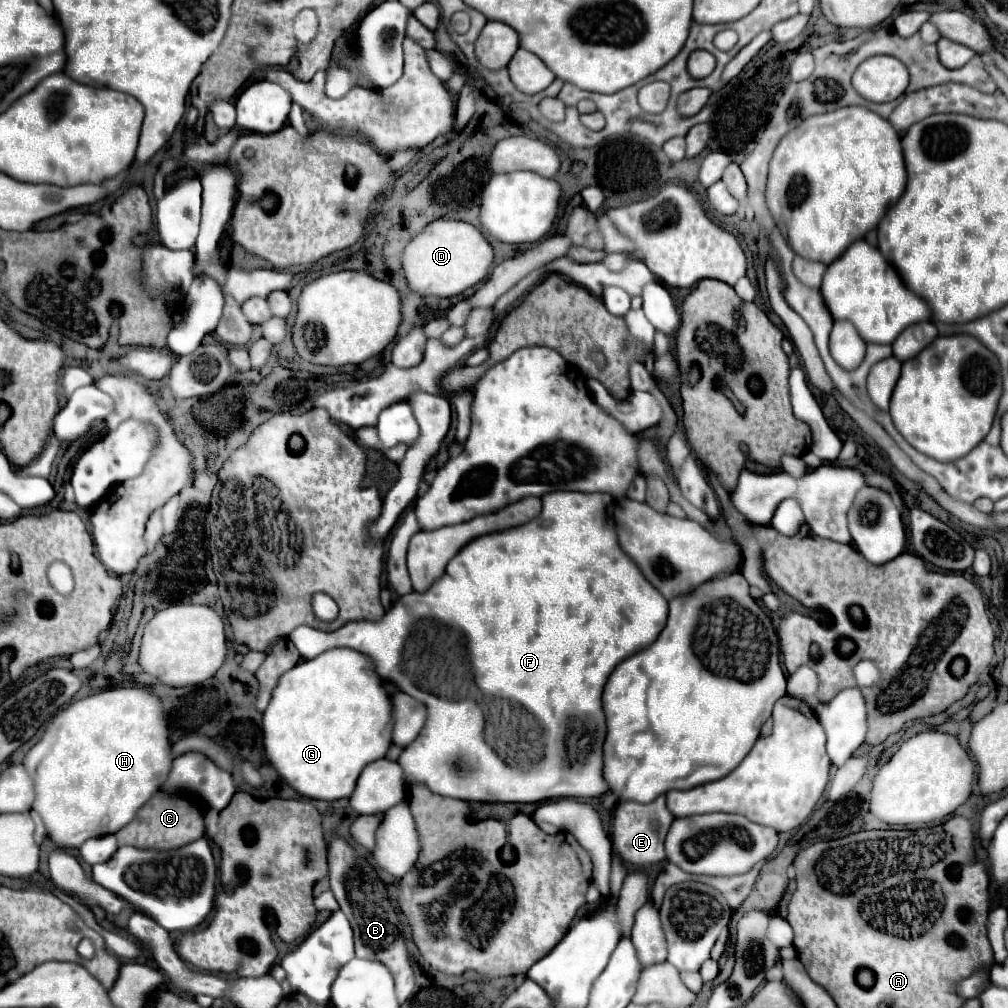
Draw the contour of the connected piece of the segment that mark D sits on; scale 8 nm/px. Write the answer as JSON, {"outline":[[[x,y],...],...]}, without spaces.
{"outline":[[[437,219],[415,235],[401,253],[407,287],[421,297],[455,297],[485,279],[493,263],[493,249],[483,233],[463,221]]]}

